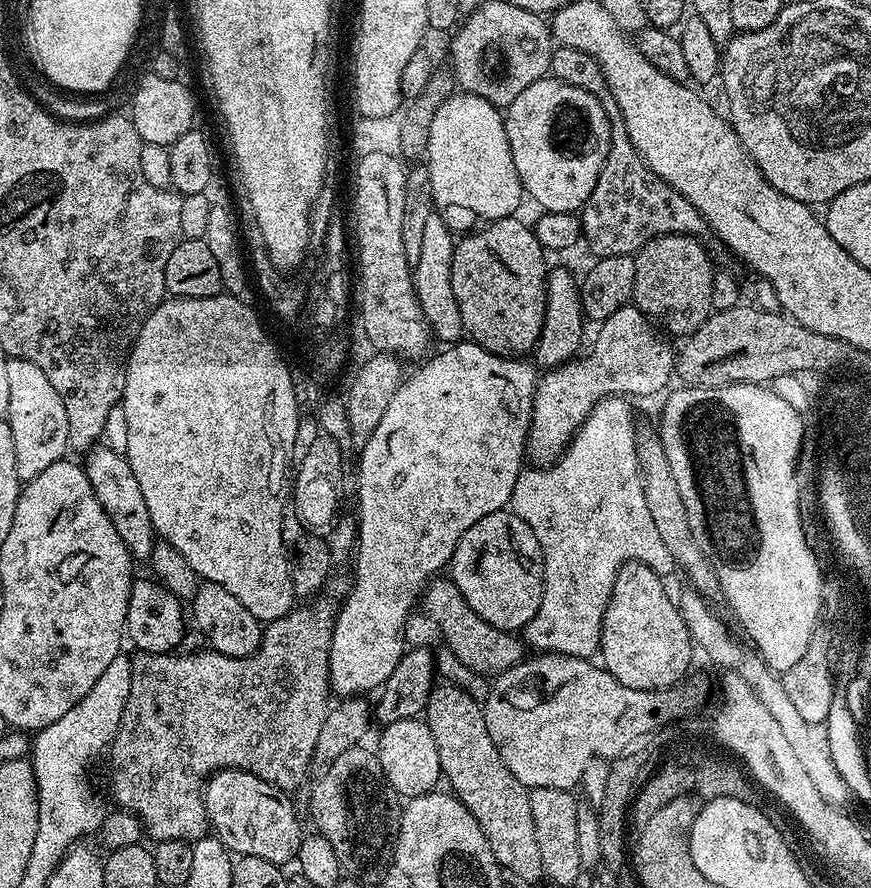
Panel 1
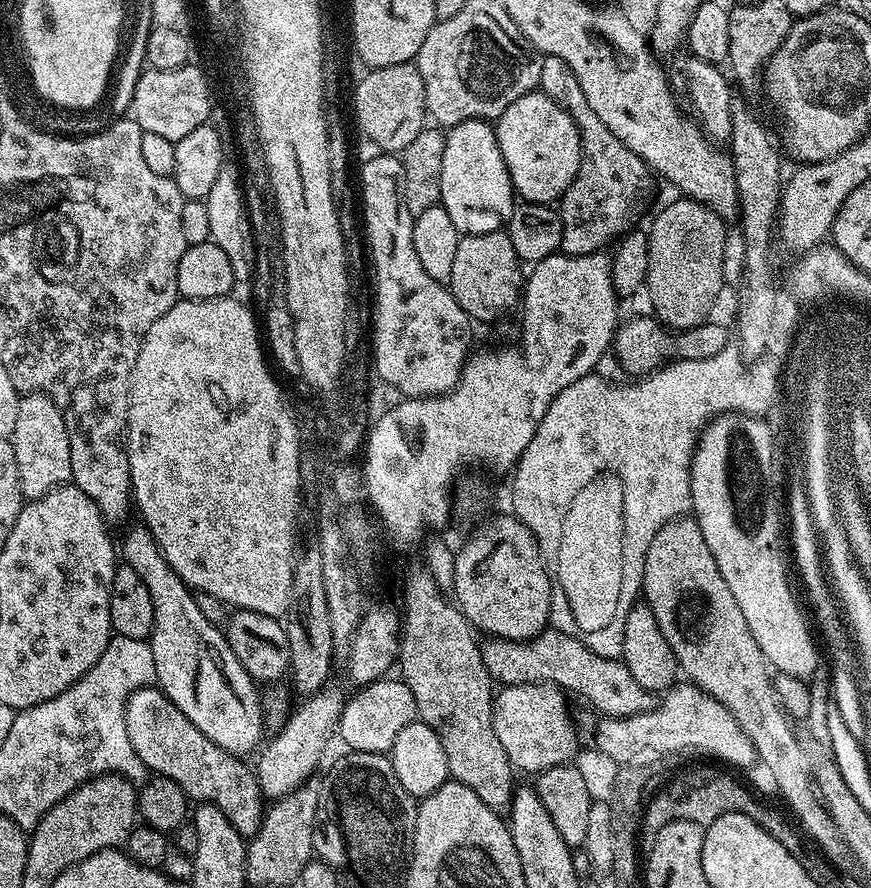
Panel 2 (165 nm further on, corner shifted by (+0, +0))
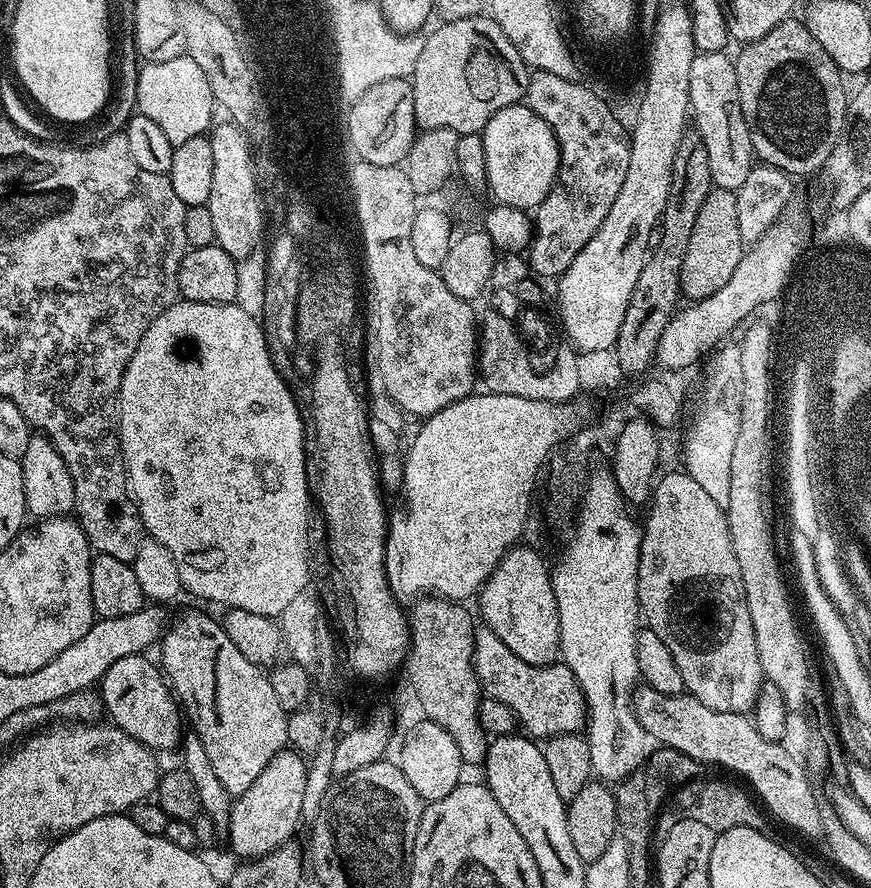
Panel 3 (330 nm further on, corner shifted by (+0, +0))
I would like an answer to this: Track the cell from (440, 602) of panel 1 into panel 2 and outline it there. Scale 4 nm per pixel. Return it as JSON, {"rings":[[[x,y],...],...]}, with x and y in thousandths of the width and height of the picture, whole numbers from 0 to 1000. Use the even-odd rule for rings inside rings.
{"rings":[[[637,705],[626,707],[611,721],[582,721],[571,716],[557,720],[551,735],[553,745],[558,745],[558,755],[571,771],[636,770],[649,780],[667,784],[673,792],[681,793],[690,807],[732,805],[746,801],[755,792],[751,780],[723,759],[715,742],[701,743],[682,736],[677,727]]]}

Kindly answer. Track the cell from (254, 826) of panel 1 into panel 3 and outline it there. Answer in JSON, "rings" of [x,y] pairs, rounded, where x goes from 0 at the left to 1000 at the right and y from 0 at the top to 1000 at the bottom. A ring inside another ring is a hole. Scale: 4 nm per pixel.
{"rings":[[[169,738],[135,741],[126,755],[115,765],[113,783],[118,801],[124,802],[123,810],[134,820],[139,820],[149,831],[163,836],[169,842],[185,845],[197,842],[208,837],[209,797],[196,774],[191,769],[191,761],[178,747],[170,744]]]}

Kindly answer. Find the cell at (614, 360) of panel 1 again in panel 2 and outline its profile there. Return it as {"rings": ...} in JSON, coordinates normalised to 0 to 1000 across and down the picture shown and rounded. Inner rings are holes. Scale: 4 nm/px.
{"rings":[[[737,356],[721,361],[719,365],[713,364],[707,373],[707,380],[704,389],[710,394],[710,403],[713,412],[727,423],[739,423],[746,421],[766,409],[769,404],[790,404],[797,403],[817,403],[824,398],[832,395],[836,391],[836,372],[821,360],[812,360],[797,369],[784,370],[781,375],[772,374],[765,370],[758,363],[750,357]]]}

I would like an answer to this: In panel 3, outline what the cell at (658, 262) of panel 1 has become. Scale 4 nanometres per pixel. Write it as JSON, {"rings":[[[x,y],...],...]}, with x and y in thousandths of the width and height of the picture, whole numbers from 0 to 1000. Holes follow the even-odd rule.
{"rings":[[[819,211],[806,227],[801,243],[792,259],[792,270],[788,276],[786,289],[783,291],[780,328],[790,332],[791,339],[808,338],[815,331],[829,327],[843,309],[847,295],[856,283],[856,271],[847,259],[846,229],[844,216],[832,212]]]}

